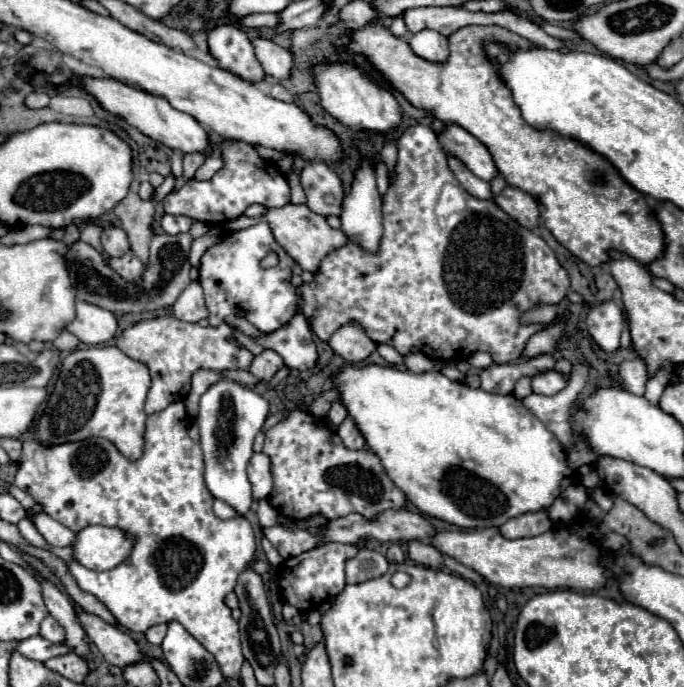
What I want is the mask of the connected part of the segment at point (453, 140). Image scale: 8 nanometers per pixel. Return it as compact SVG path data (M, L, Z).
M446 124L442 134L438 134L438 142L446 154L458 158L478 178L490 182L498 174L488 148L462 126Z

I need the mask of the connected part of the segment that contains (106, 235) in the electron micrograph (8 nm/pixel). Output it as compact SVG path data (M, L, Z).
M104 228L102 232L102 246L108 252L108 256L118 258L130 250L130 242L126 238L126 232L122 228Z

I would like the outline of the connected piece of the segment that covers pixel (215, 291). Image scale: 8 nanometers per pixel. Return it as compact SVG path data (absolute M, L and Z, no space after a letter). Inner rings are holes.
M258 222L246 230L224 234L224 240L204 254L200 266L198 282L204 288L206 306L210 310L208 322L212 326L218 326L222 318L234 312L252 322L264 334L278 330L280 326L290 322L298 308L296 288L288 282L292 278L292 268L294 260L282 250L282 246L278 246L268 222ZM272 250L280 256L278 266L262 268L260 260Z

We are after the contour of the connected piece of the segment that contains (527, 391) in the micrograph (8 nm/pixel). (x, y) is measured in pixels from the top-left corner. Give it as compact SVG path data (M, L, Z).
M520 378L518 380L518 384L516 384L516 388L514 388L514 398L518 398L518 400L522 400L522 398L526 398L526 396L530 396L532 394L532 388L530 388L530 378Z

